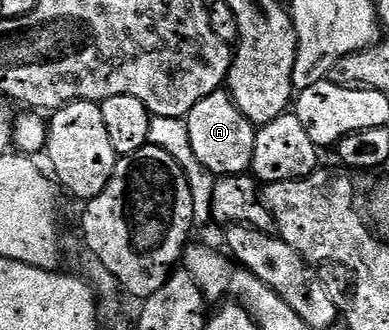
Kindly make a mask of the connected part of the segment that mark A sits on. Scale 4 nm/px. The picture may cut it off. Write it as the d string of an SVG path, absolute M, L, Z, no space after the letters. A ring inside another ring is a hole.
M219 89L196 101L186 115L185 122L188 129L192 151L206 171L215 177L220 175L245 175L252 165L252 149L256 145L255 124L240 113L234 104L229 90Z

